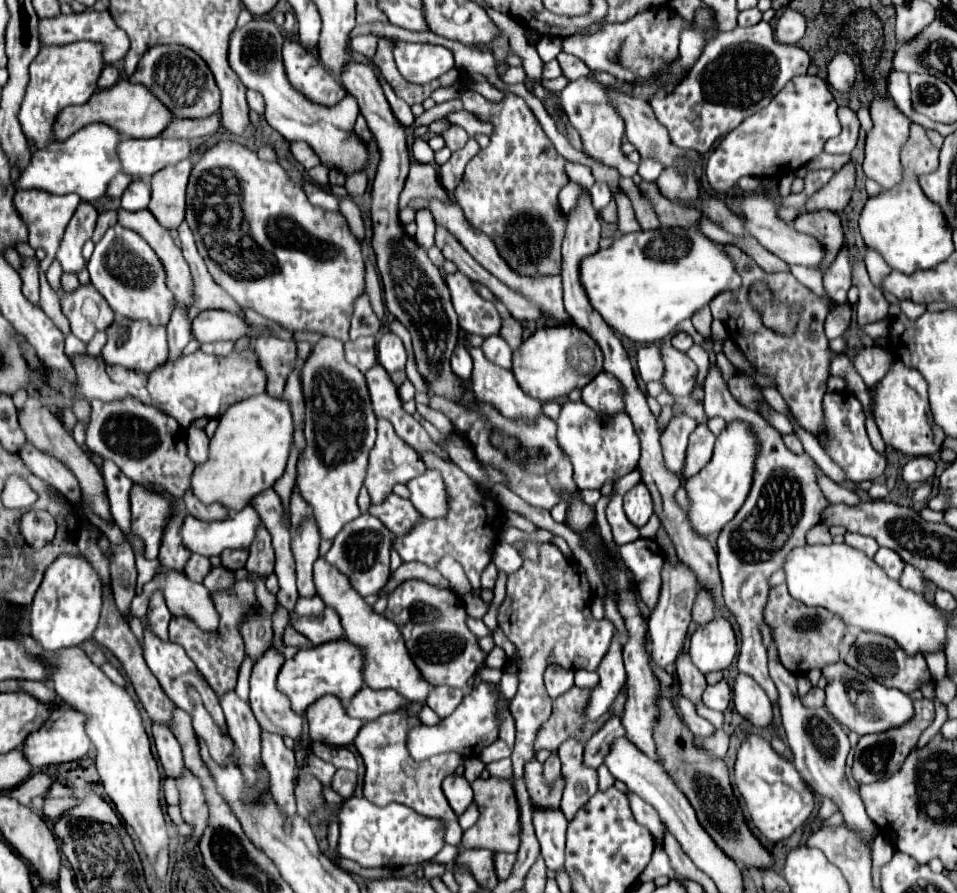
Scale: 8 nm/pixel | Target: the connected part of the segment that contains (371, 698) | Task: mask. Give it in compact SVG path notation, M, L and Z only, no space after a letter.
M364 686L348 704L346 704L346 712L352 718L360 718L360 720L376 720L382 714L394 712L396 708L406 704L414 704L408 702L402 696L398 696L394 690L372 690L368 686Z

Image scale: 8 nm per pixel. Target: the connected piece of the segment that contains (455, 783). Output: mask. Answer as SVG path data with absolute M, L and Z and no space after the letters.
M446 776L442 782L442 790L456 816L464 814L464 810L472 804L472 788L464 776Z

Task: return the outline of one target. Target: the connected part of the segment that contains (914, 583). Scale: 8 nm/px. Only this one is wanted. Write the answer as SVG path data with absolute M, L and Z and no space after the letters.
M906 564L904 574L900 578L900 584L902 584L902 588L910 588L910 590L922 594L922 596L928 592L928 580L926 580L926 576L922 574L922 570L914 568L912 564Z

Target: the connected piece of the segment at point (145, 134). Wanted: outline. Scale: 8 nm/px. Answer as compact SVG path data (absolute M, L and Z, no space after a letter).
M118 80L112 88L98 90L86 104L64 108L54 124L54 136L58 140L68 140L74 132L84 128L90 122L104 122L112 128L118 128L126 138L154 138L164 132L164 128L174 120L174 114L144 86L130 80Z

